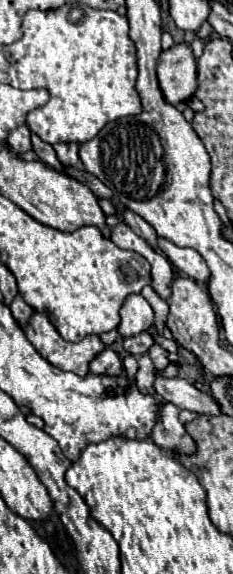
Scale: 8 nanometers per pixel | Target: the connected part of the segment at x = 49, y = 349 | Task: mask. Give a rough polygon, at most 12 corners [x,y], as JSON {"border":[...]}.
{"border":[[40,312],[26,338],[52,366],[86,376],[106,348],[96,334],[62,340]]}

